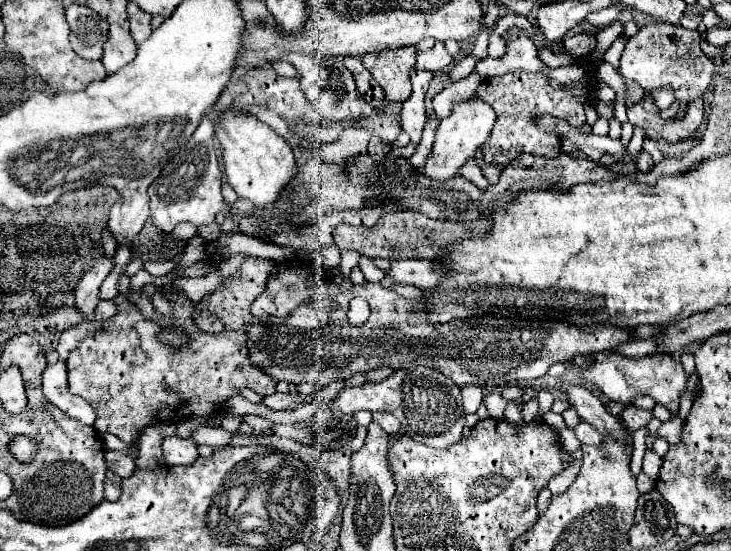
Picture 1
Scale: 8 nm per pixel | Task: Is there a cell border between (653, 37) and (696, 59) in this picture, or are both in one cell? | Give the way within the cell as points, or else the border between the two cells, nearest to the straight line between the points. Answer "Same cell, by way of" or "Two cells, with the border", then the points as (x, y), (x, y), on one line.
Same cell, by way of (661, 62)

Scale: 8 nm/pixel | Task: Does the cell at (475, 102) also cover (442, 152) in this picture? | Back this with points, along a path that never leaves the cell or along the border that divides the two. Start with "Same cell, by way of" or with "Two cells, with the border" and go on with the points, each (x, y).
Same cell, by way of (464, 129)

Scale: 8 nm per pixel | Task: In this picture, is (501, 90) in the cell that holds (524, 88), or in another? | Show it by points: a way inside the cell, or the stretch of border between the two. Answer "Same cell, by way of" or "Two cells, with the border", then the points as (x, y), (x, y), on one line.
Same cell, by way of (516, 90)

